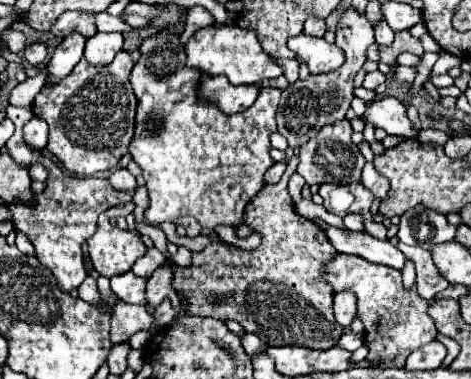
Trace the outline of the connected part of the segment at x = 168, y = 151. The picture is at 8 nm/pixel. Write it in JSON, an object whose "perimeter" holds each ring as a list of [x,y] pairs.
{"perimeter":[[[162,30],[140,42],[140,60],[134,64],[130,84],[138,98],[136,132],[130,142],[132,160],[142,168],[150,206],[144,216],[150,222],[172,222],[180,216],[194,216],[202,228],[214,228],[218,224],[238,226],[244,218],[244,204],[260,192],[264,186],[264,172],[274,164],[270,158],[270,134],[276,132],[276,108],[280,90],[262,88],[256,102],[236,116],[224,116],[216,104],[198,96],[202,72],[186,68],[186,52],[178,32]]]}

